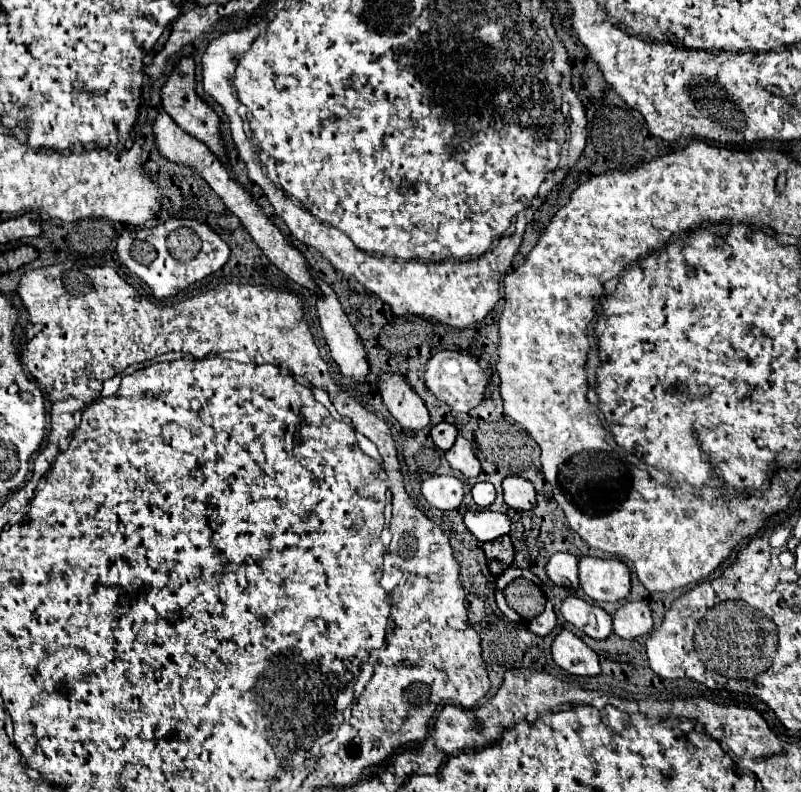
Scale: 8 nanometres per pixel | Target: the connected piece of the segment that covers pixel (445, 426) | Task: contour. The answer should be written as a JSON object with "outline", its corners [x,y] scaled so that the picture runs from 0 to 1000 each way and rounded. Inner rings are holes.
{"outline":[[[549,533],[549,535],[539,538],[537,548],[539,548],[539,556],[542,556],[542,561],[544,561],[549,568],[559,568],[559,566],[567,561],[567,556],[569,556],[569,548],[572,548],[572,543],[569,543],[569,538],[567,538],[567,535]]]}

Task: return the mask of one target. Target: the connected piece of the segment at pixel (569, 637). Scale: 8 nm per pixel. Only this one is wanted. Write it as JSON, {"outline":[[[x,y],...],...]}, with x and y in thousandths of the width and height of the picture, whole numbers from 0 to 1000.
{"outline":[[[702,795],[689,811],[689,831],[717,854],[747,854],[749,838],[742,821],[737,821],[719,801],[712,795]]]}

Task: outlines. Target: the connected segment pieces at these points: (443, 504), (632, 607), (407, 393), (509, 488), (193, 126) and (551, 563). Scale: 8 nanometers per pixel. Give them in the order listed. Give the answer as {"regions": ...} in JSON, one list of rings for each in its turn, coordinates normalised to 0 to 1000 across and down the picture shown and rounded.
{"regions":[[[[539,601],[527,609],[529,629],[547,644],[567,644],[577,636],[579,611],[567,601]]],[[[782,760],[767,775],[767,798],[774,806],[797,806],[814,795],[814,773],[804,760]]],[[[474,472],[472,487],[477,495],[477,505],[484,513],[487,523],[499,533],[502,540],[524,543],[537,535],[534,518],[527,503],[514,492],[499,472]]],[[[634,601],[627,609],[629,616],[629,631],[642,644],[662,644],[669,639],[669,621],[664,609],[649,604],[649,601]]],[[[227,73],[220,86],[212,91],[212,96],[207,98],[202,114],[200,114],[200,124],[202,124],[202,134],[205,139],[215,146],[215,152],[227,162],[232,164],[235,169],[240,169],[242,174],[252,177],[280,207],[282,205],[282,189],[280,189],[280,182],[277,182],[277,174],[275,174],[275,149],[270,146],[270,141],[255,129],[247,124],[247,119],[242,116],[242,76],[240,73]]],[[[702,697],[692,699],[682,712],[682,722],[694,740],[722,742],[722,705],[719,702],[702,699]]]]}

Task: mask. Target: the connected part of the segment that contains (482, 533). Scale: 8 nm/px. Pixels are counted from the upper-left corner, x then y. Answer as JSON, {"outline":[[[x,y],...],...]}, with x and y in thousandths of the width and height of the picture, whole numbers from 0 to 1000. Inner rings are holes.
{"outline":[[[587,644],[579,649],[579,662],[599,684],[612,684],[637,672],[637,654],[614,644]]]}

